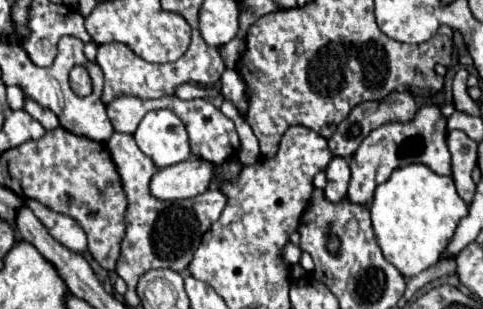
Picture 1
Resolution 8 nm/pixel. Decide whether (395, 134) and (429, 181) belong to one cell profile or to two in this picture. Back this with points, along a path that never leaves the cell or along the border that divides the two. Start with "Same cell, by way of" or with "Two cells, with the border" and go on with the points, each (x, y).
Two cells, with the border (369, 206), (373, 201), (375, 190), (381, 184), (387, 182), (397, 168), (402, 168), (409, 164), (425, 164), (435, 174), (452, 176)

